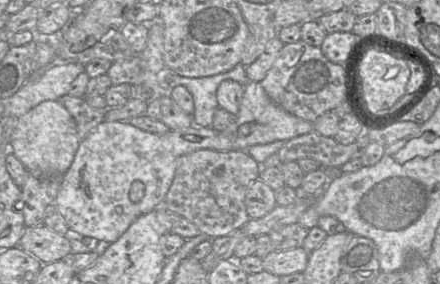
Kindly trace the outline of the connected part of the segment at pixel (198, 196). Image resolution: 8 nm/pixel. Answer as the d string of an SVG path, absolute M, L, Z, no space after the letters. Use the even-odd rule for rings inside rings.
M212 149L195 150L178 160L173 182L162 206L189 220L202 234L210 238L227 235L249 221L245 196L250 185L259 178L261 164L257 163L246 150L217 151Z

